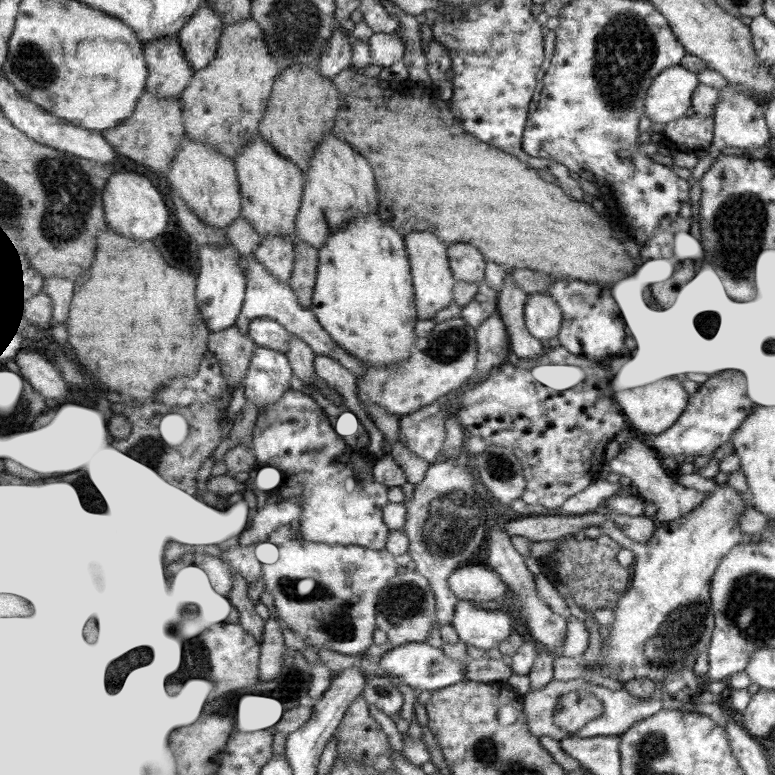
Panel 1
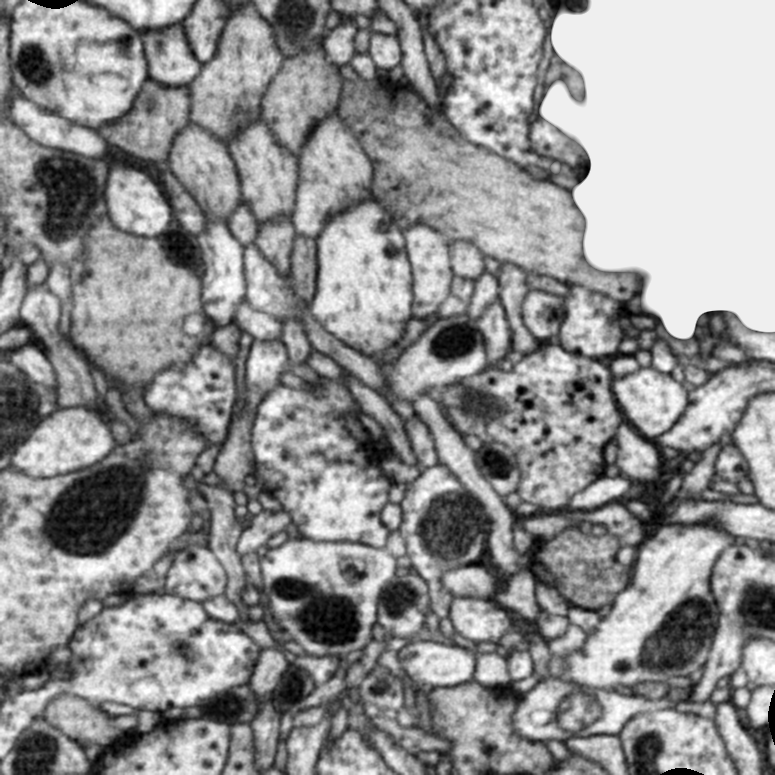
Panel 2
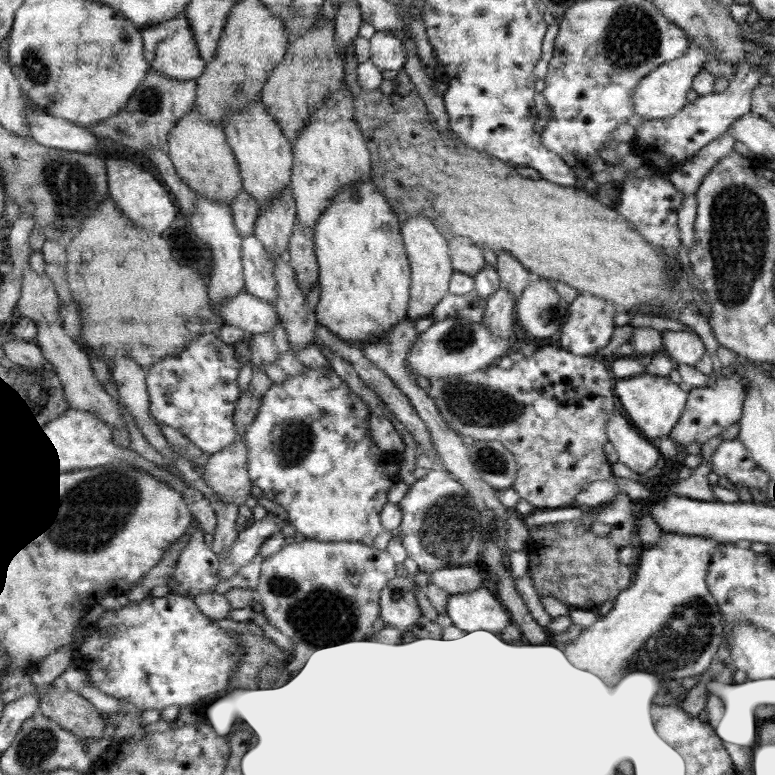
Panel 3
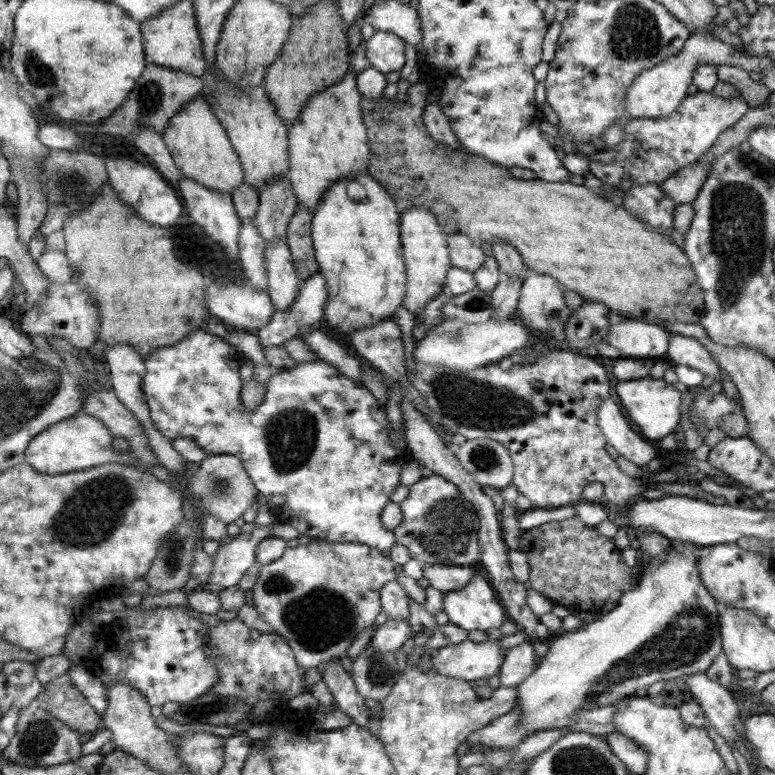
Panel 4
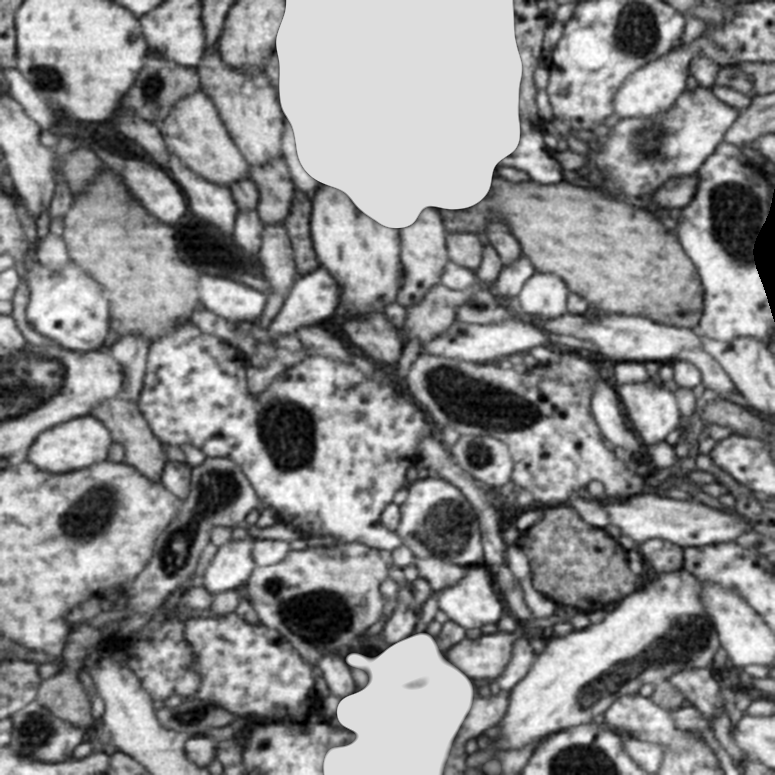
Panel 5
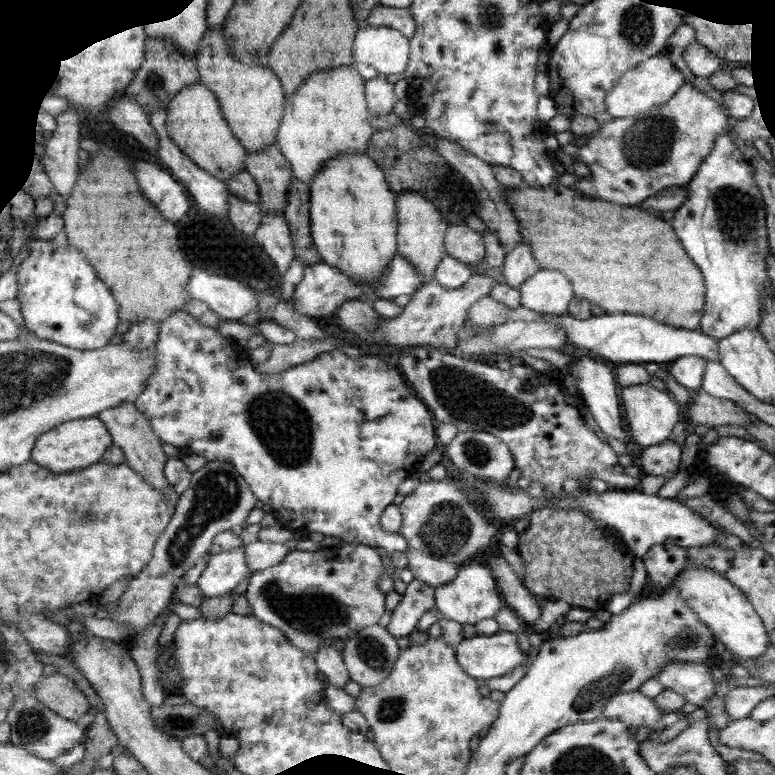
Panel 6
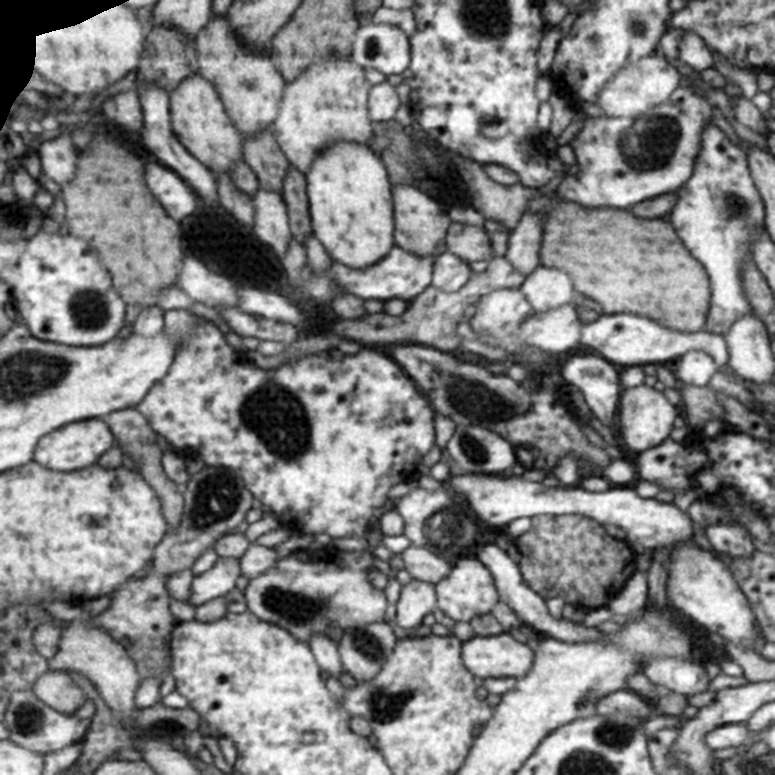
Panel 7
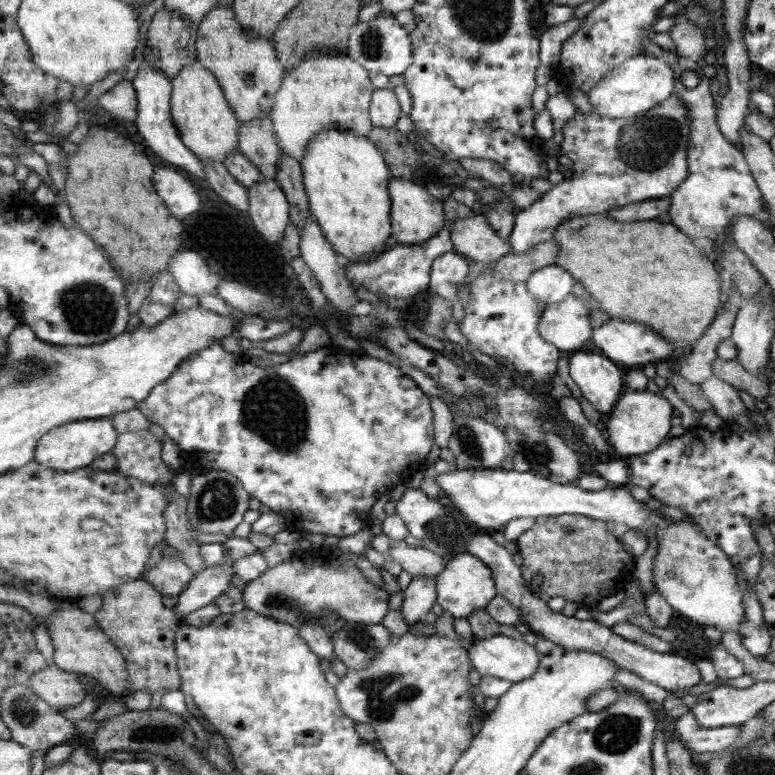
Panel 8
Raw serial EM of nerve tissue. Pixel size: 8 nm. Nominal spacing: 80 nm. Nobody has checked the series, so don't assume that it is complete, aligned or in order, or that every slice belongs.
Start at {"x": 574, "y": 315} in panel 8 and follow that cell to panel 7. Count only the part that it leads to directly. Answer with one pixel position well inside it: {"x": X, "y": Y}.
{"x": 559, "y": 330}

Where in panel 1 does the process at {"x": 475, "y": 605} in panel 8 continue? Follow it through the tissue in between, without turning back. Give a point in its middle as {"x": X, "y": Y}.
{"x": 483, "y": 630}

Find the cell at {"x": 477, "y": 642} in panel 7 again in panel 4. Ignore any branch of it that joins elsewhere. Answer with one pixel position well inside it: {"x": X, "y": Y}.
{"x": 469, "y": 662}

